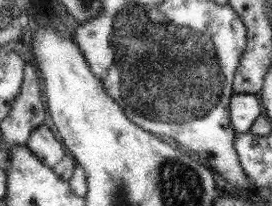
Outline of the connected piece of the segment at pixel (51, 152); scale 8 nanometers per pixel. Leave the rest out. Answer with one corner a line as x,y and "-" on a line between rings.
43,124
32,131
25,148
48,168
52,168
66,154
63,144

